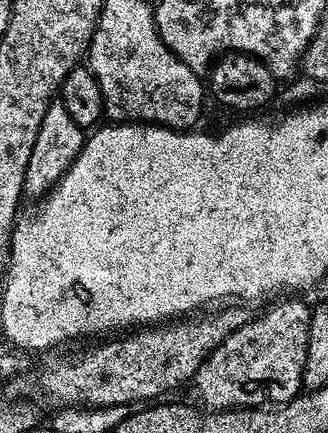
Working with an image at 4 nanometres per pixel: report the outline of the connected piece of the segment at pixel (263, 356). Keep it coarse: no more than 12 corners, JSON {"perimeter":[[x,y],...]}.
{"perimeter":[[312,307],[228,333],[193,386],[222,412],[303,390]]}

